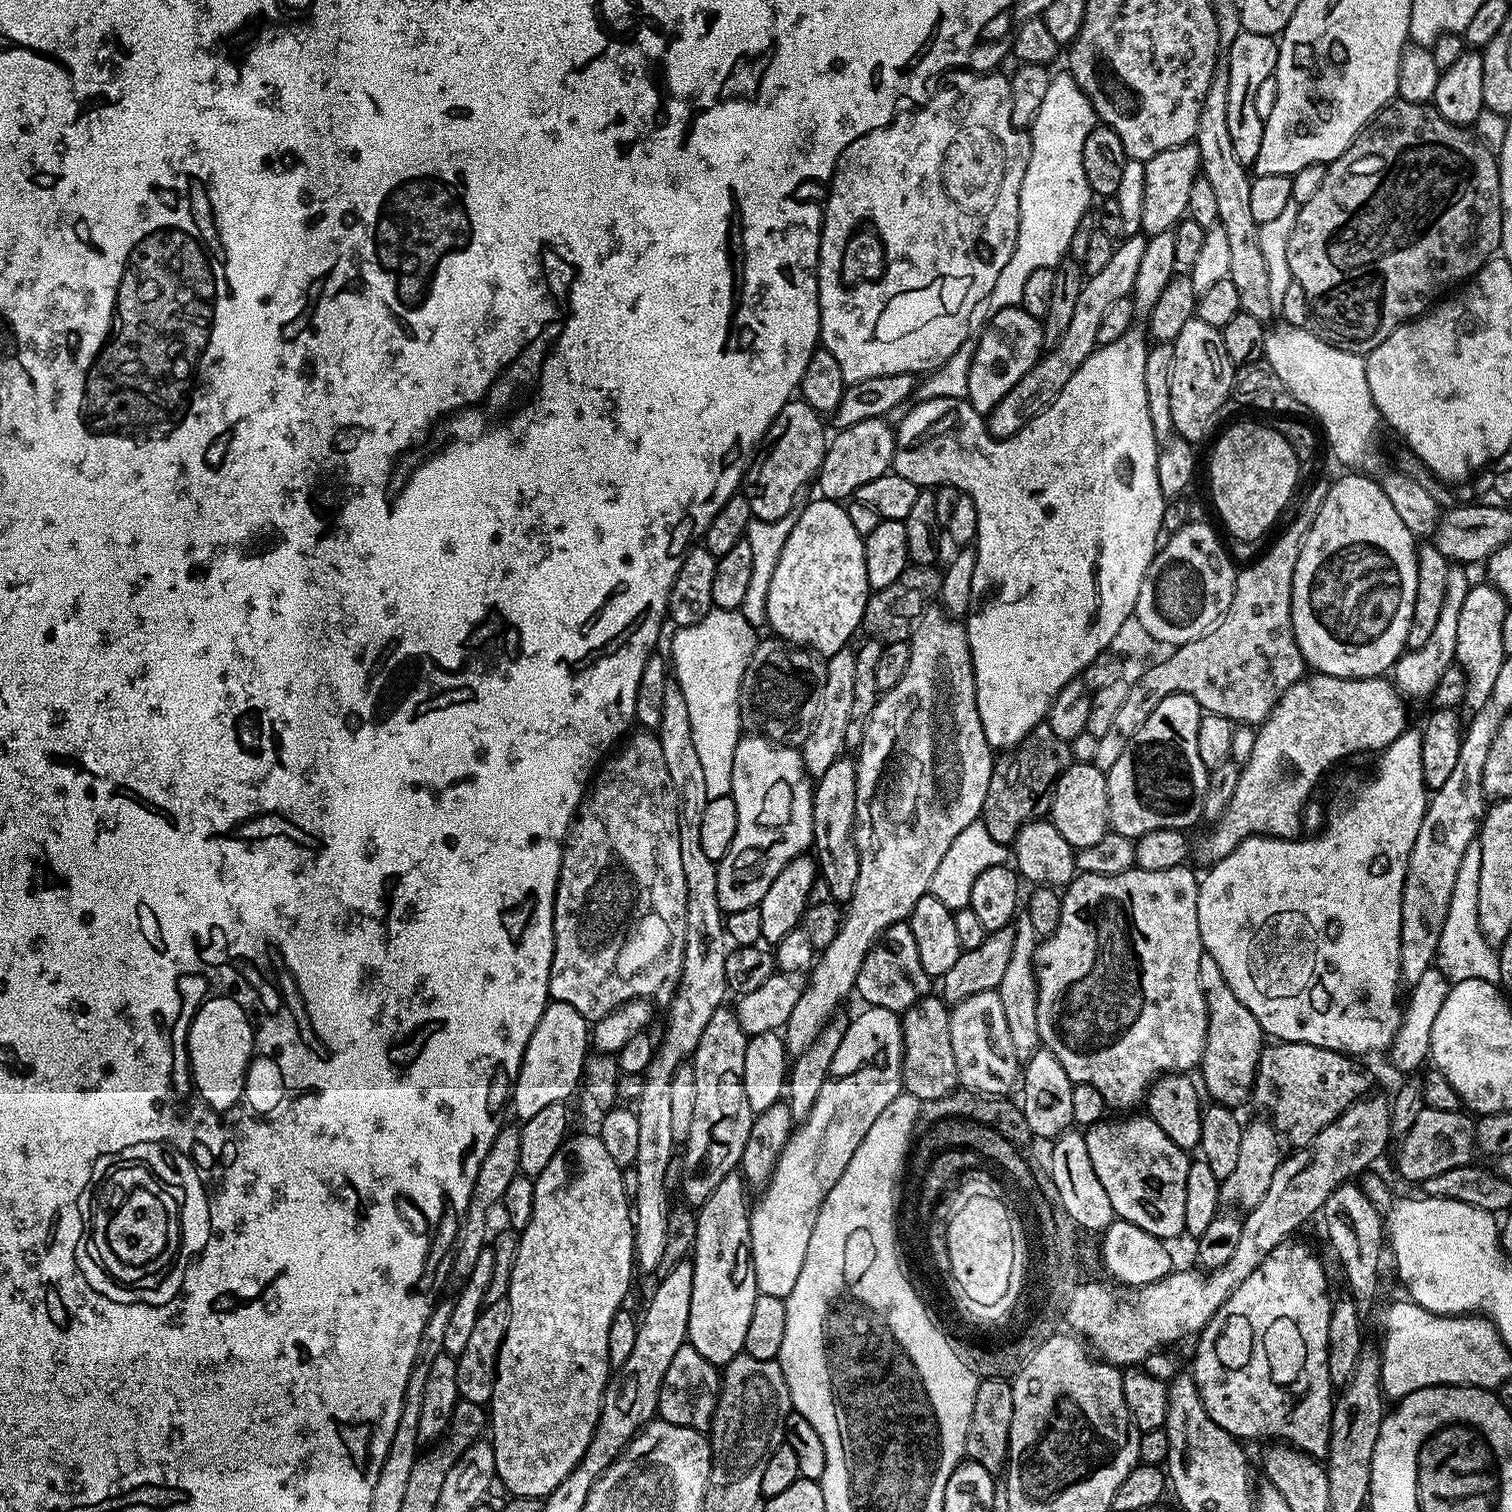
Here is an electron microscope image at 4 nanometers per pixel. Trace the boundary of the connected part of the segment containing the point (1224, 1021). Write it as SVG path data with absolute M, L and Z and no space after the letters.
M1207 954L1198 966L1198 982L1202 982L1202 994L1208 1007L1208 1033L1204 1057L1200 1060L1199 1075L1204 1075L1202 1088L1212 1095L1217 1104L1237 1106L1252 1095L1252 1085L1256 1083L1256 1067L1260 1064L1260 1054L1266 1047L1266 1033L1261 1028L1258 1018L1234 998L1234 990L1226 986L1226 978L1222 978L1222 970L1218 970L1218 962Z

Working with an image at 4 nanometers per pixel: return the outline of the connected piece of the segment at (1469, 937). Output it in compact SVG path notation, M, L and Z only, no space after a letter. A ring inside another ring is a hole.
M1473 842L1462 858L1462 866L1458 868L1458 878L1454 882L1454 892L1451 894L1450 910L1447 912L1446 923L1443 926L1442 937L1439 938L1439 949L1434 961L1435 967L1452 984L1458 982L1480 980L1497 985L1501 978L1501 964L1499 953L1482 934L1478 921L1478 880L1481 877L1482 850L1479 843Z

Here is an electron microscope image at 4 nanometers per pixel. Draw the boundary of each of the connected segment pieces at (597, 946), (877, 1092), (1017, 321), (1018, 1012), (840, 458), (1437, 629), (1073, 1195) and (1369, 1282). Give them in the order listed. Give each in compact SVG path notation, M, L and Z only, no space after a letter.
M652 730L633 731L601 763L590 781L588 791L584 793L584 800L568 828L568 837L564 839L562 866L556 887L554 954L548 979L548 994L552 1000L566 1002L566 1006L574 1006L574 1010L578 1010L578 1014L582 1014L590 1022L601 1020L603 1016L621 1008L629 1000L647 998L653 1002L668 1002L676 995L676 988L679 987L682 978L686 950L686 877L682 870L682 846L678 846L679 817L678 794L674 790L674 782L670 782L670 774L666 771L666 757L662 754L659 735Z
M868 1006L863 1010L865 1012L848 1020L842 1046L838 1046L838 1054L834 1054L834 1062L830 1062L830 1074L826 1082L822 1082L818 1102L814 1102L810 1114L805 1120L799 1121L798 1127L786 1142L772 1178L763 1189L764 1197L757 1204L755 1201L751 1205L752 1269L756 1275L756 1291L761 1296L784 1300L790 1290L794 1290L794 1282L798 1282L798 1274L802 1271L802 1262L806 1262L806 1246L810 1246L810 1234L814 1234L814 1222L826 1194L830 1194L834 1182L842 1178L842 1170L850 1166L850 1158L854 1150L862 1146L862 1138L866 1138L866 1130L874 1126L874 1118L878 1118L878 1114L882 1114L882 1110L886 1110L886 1106L890 1106L890 1102L894 1102L902 1094L904 1031L900 1025L901 1017L885 1008Z
M1003 308L991 313L988 325L984 328L984 333L979 334L976 341L976 350L969 370L969 388L967 401L973 413L981 412L987 414L1022 382L1022 378L1027 374L1037 360L1045 351L1044 326L1037 317L1031 316L1023 308Z
M1021 911L1014 921L1014 948L998 991L1002 998L1002 1010L1006 1014L1006 1026L1010 1030L1010 1039L1014 1042L1014 1054L1022 1062L1028 1061L1042 1046L1038 1034L1037 943L1034 922L1030 922L1028 911Z
M887 419L858 422L849 428L841 428L831 437L824 461L818 473L819 495L825 500L847 501L855 497L858 486L866 486L892 467L896 453L896 433Z
M1449 567L1446 602L1442 602L1442 614L1438 614L1438 626L1434 626L1434 631L1430 633L1426 646L1405 651L1394 665L1396 690L1409 701L1420 700L1423 696L1431 697L1435 693L1442 674L1447 668L1453 667L1458 646L1458 613L1462 610L1462 602L1466 602L1466 594L1470 587L1470 579L1468 580L1464 572L1467 571L1463 567Z
M1080 1130L1061 1132L1051 1141L1052 1153L1048 1156L1048 1168L1052 1171L1052 1188L1066 1214L1073 1220L1075 1227L1088 1232L1102 1234L1117 1219L1114 1206L1110 1206L1110 1198L1102 1182L1098 1182L1098 1174L1094 1174L1094 1165L1090 1162L1090 1150L1086 1150L1086 1138Z
M1349 1182L1336 1188L1323 1207L1322 1216L1328 1219L1328 1240L1332 1248L1340 1252L1344 1263L1344 1272L1352 1279L1351 1295L1356 1301L1361 1317L1368 1318L1372 1312L1372 1303L1376 1300L1376 1275L1380 1272L1380 1243L1386 1240L1382 1223L1382 1212L1377 1201L1366 1195L1363 1187Z

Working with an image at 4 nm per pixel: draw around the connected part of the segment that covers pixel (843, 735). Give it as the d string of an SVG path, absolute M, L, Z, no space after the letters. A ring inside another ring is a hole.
M851 647L838 650L827 657L826 686L822 690L822 706L818 710L818 718L798 751L804 760L804 769L809 777L819 778L835 760L841 759L840 752L848 740L848 727L852 719L850 709L854 702L854 662L855 651Z

